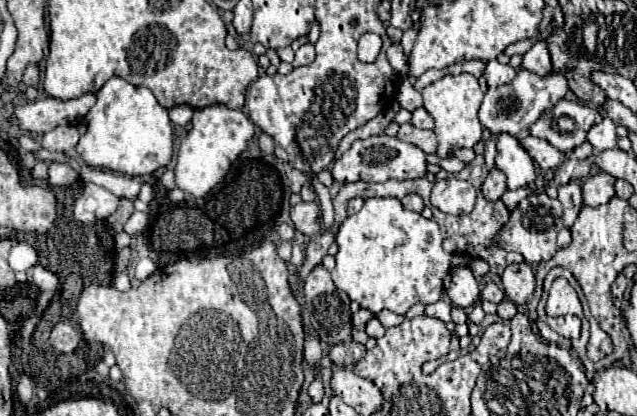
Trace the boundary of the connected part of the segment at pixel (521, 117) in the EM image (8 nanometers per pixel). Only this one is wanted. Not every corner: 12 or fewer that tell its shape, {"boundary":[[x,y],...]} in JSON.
{"boundary":[[520,69],[490,87],[480,123],[492,135],[518,135],[566,95],[560,73]]}

